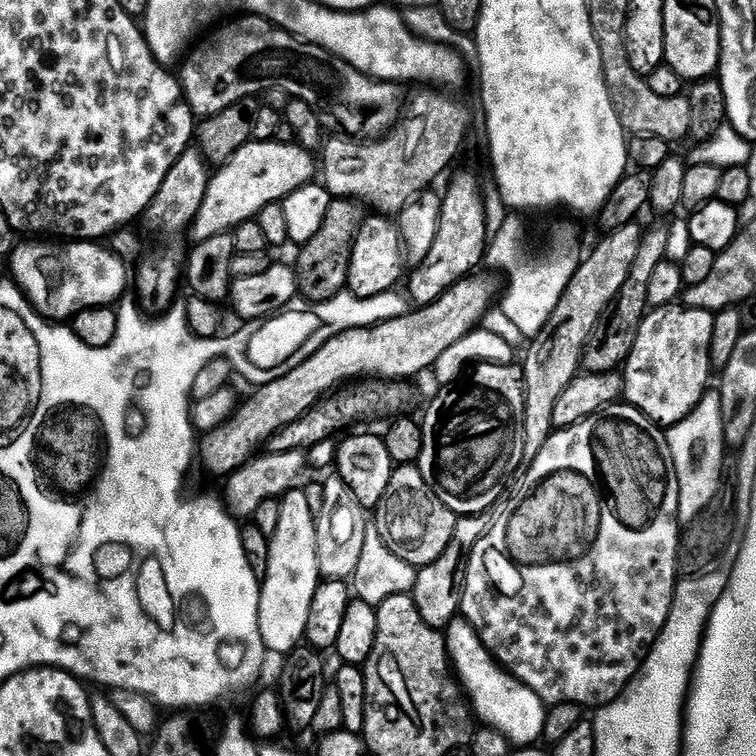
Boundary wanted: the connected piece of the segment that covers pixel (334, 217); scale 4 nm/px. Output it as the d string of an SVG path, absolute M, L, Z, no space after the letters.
M351 198L333 199L322 230L318 230L318 234L314 234L314 238L310 238L310 242L299 249L298 274L302 292L303 295L308 295L312 302L331 301L333 296L341 295L349 287L356 239L366 219L364 210L366 208L363 203Z

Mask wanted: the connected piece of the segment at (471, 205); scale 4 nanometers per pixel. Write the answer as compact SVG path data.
M460 172L452 180L448 192L443 193L444 209L440 219L438 238L424 259L415 269L416 273L406 280L407 293L419 304L433 304L442 294L446 294L460 280L477 271L485 263L486 249L490 243L488 230L488 200L480 189L480 180L472 172Z

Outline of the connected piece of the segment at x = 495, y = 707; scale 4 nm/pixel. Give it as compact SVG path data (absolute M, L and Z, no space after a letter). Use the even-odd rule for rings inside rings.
M456 618L448 624L446 639L455 675L462 681L470 697L475 715L480 715L485 725L500 729L513 745L535 745L536 739L543 734L544 727L548 724L549 709L533 688L526 687L492 659L492 654L481 640L479 632L467 619L462 619Z

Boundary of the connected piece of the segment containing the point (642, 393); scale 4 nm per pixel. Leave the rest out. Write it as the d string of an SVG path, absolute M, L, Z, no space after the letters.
M683 302L653 307L645 316L638 330L638 338L634 342L634 350L626 361L628 372L623 375L623 395L627 403L645 412L652 421L661 426L671 426L687 418L698 407L710 388L708 375L712 372L714 341L718 336L715 318L717 317L711 311L690 308Z

